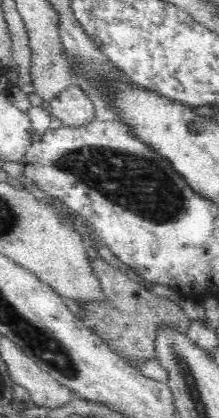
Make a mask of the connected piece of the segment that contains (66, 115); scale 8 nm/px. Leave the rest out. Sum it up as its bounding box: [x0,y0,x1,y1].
[49,84,95,127]

